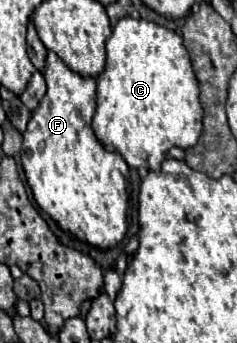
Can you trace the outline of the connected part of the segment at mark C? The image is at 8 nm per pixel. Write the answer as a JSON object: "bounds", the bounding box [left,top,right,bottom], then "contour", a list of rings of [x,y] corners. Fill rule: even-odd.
{"bounds":[92,17,202,171],"contour":[[[122,17],[110,39],[106,41],[106,67],[104,71],[96,77],[96,113],[94,113],[94,119],[92,119],[92,129],[96,133],[96,137],[100,139],[100,143],[106,147],[106,149],[114,149],[114,151],[120,151],[122,157],[126,159],[126,163],[134,169],[140,169],[140,167],[146,167],[148,171],[160,171],[160,163],[164,161],[168,149],[172,147],[180,147],[180,149],[188,149],[188,147],[194,147],[198,143],[198,137],[202,133],[202,105],[200,105],[200,87],[198,87],[198,81],[196,81],[196,75],[192,71],[192,63],[190,63],[190,57],[188,57],[188,51],[186,47],[182,45],[182,37],[168,29],[168,27],[162,27],[162,25],[156,25],[154,21],[146,21],[146,19],[132,19],[132,17]]]}

